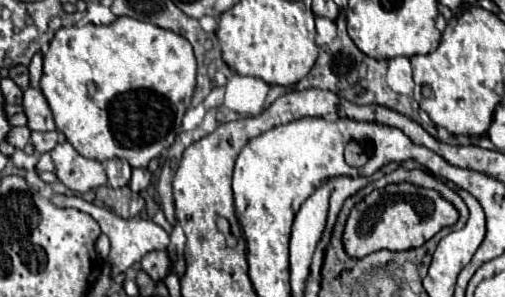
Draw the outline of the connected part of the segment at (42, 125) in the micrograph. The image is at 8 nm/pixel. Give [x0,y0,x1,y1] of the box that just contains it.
[23,88,55,132]

